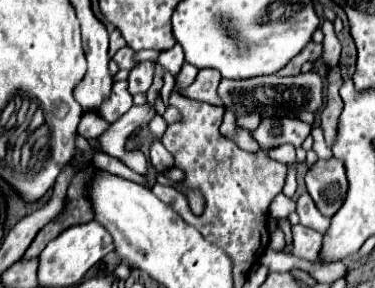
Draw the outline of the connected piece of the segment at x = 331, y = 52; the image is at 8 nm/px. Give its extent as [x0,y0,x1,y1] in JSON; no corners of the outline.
[320,20,341,69]

